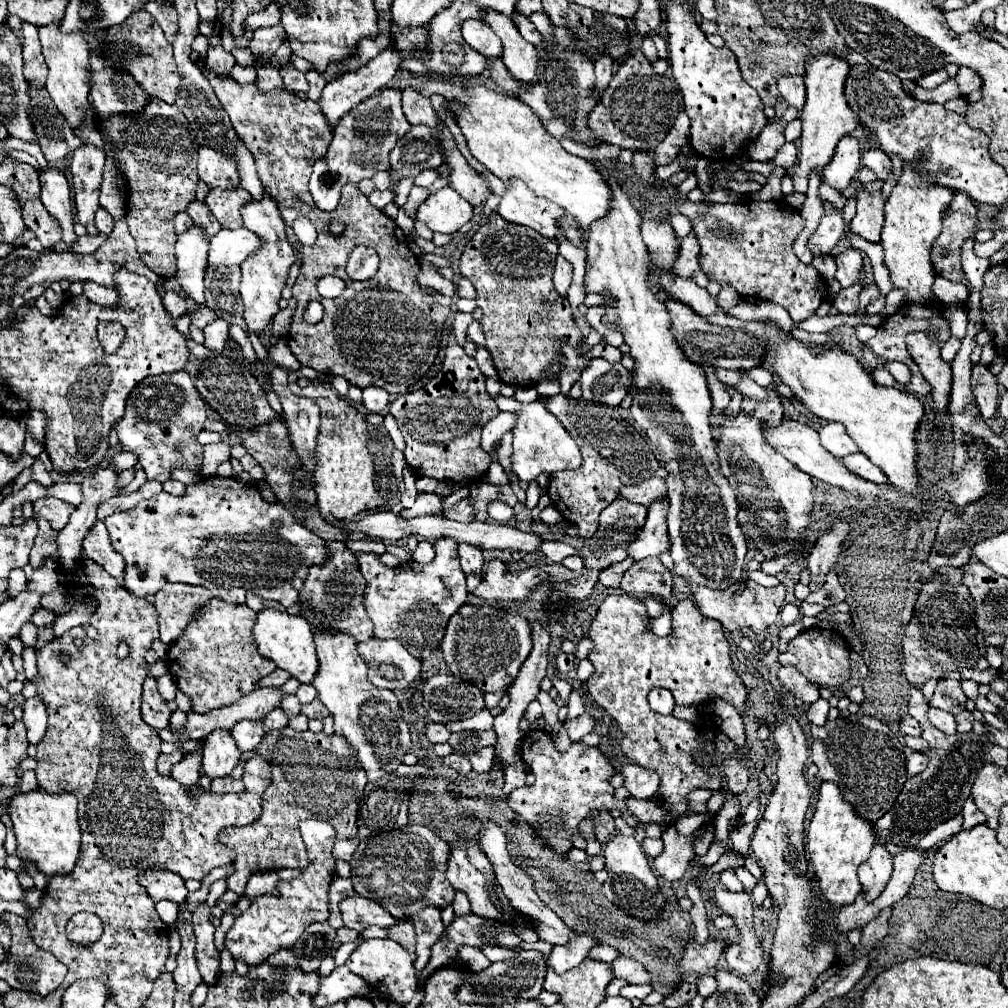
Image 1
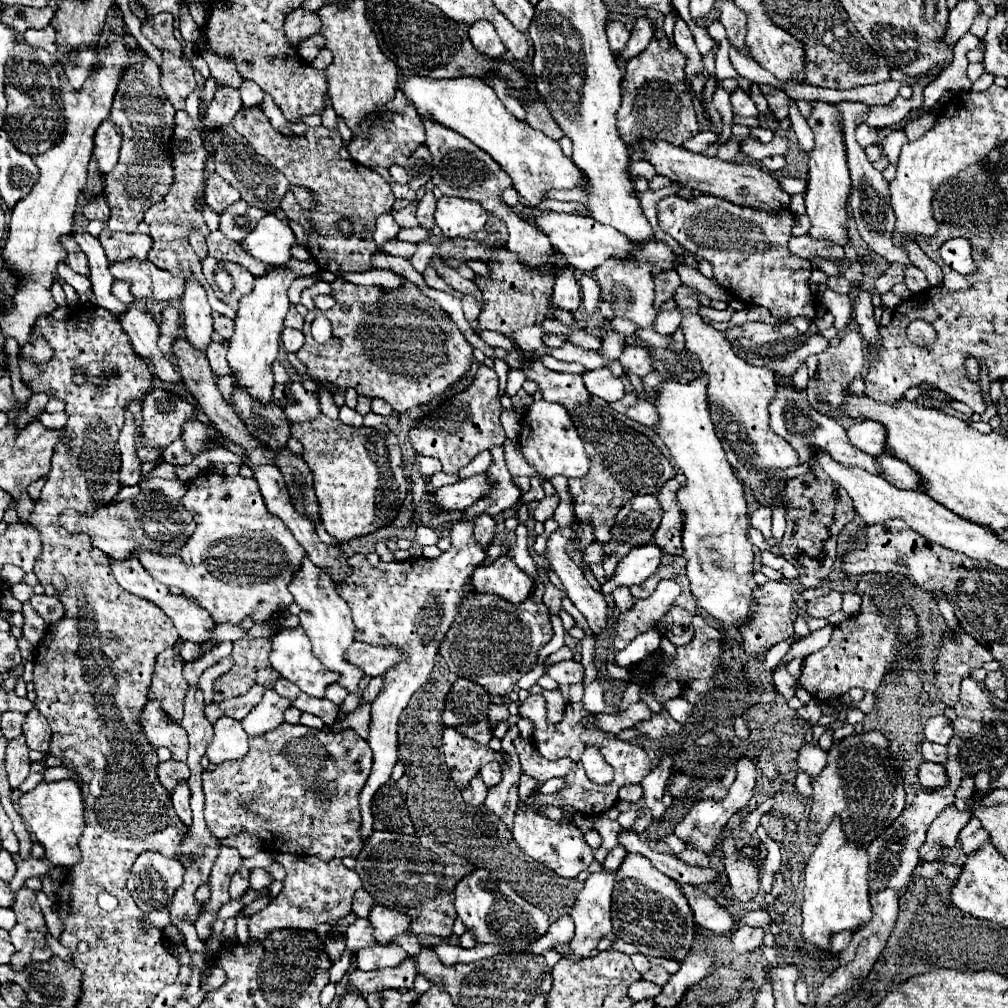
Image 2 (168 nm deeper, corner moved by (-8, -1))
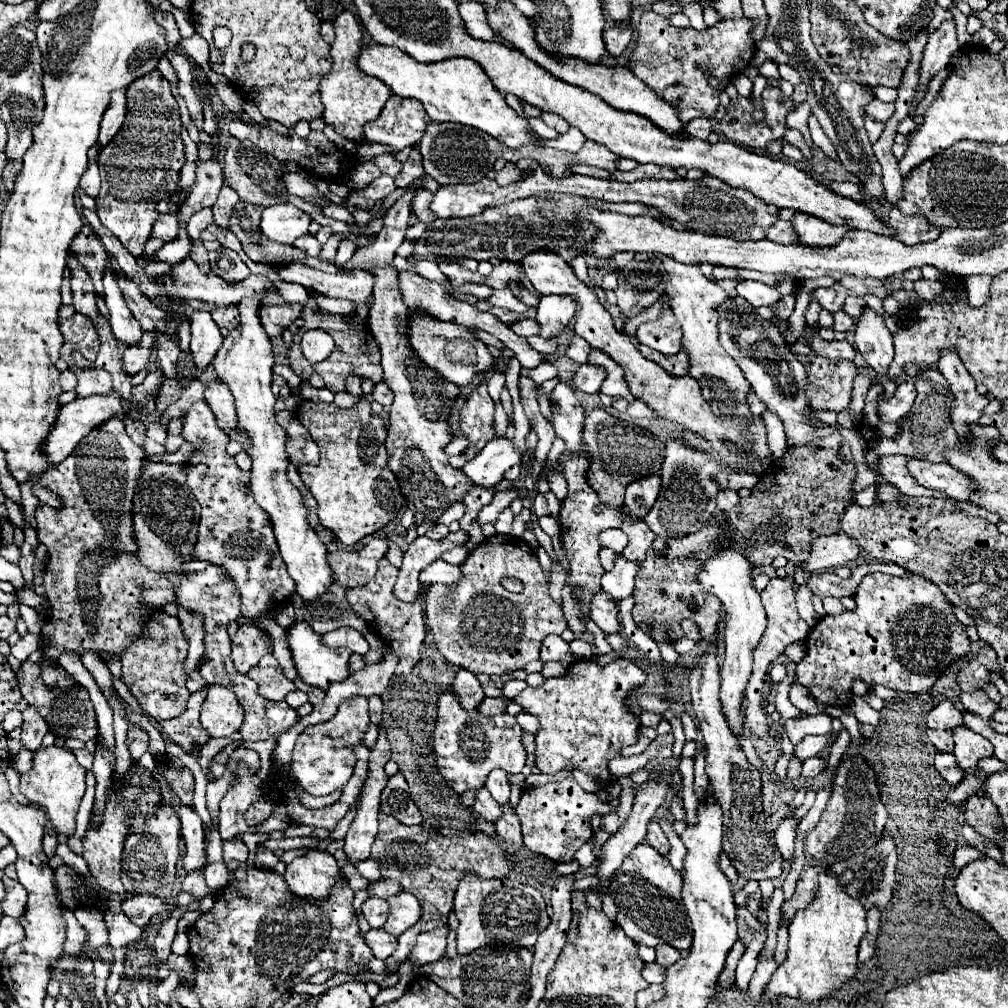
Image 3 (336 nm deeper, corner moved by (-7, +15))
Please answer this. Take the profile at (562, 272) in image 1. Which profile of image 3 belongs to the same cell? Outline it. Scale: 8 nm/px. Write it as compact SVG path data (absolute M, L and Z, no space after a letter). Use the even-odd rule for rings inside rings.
M541 296L537 306L537 322L539 336L555 338L563 332L563 328L571 322L577 312L577 302L571 296Z

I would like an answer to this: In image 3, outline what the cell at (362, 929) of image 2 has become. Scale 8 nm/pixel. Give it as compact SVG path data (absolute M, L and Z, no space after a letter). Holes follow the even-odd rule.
M371 896L369 900L365 900L363 916L365 916L365 920L369 922L371 928L381 928L387 920L387 914L389 914L389 904L387 904L385 898Z

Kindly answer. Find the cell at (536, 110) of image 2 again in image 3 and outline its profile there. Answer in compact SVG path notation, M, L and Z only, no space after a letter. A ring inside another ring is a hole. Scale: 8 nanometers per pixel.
M543 112L543 116L541 116L541 120L549 126L549 128L553 128L553 130L557 130L559 134L565 134L567 130L569 130L569 124L561 118L561 116L555 116L555 114L547 114L547 112Z

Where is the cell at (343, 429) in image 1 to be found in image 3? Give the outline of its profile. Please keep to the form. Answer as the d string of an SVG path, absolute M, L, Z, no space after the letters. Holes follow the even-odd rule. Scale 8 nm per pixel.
M303 400L297 418L321 452L319 466L301 466L299 476L319 504L323 528L333 532L345 546L355 546L361 538L387 526L397 516L403 496L395 474L387 466L387 428L381 416L373 414L367 400L347 410L335 404Z

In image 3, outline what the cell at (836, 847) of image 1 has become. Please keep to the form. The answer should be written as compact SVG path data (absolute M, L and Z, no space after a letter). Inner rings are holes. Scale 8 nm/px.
M821 874L815 902L809 908L799 910L789 924L787 960L773 972L765 986L763 992L767 1000L775 1002L789 996L803 1002L819 1002L831 998L857 972L857 948L865 932L863 906L839 886L837 878Z

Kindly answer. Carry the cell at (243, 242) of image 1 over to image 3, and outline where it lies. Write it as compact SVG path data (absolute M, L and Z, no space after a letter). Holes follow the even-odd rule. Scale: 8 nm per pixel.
M285 202L263 210L261 230L271 240L277 240L281 244L293 244L299 236L307 234L309 222L311 222L309 214Z

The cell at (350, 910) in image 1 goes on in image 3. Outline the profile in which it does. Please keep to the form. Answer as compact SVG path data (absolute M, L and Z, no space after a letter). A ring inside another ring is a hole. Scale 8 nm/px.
M407 892L391 896L389 904L391 904L391 910L385 922L385 930L399 938L405 930L409 930L419 920L421 906L419 906L419 900Z

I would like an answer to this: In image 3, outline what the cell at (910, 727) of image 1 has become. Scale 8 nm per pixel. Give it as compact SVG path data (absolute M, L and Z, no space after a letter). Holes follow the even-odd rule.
M945 700L939 706L935 706L927 714L927 728L943 728L943 730L953 730L963 724L963 714L955 708L953 702Z

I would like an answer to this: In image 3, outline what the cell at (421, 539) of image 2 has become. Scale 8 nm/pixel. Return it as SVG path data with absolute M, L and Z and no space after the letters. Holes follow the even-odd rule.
M455 502L453 506L449 506L449 508L443 512L443 516L437 520L437 524L449 526L453 520L461 520L463 514L465 514L465 510L467 510L467 506L465 506L463 502Z

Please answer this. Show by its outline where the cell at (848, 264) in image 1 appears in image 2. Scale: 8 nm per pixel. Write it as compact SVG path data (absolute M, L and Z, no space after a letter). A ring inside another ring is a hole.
M858 290L854 298L854 320L868 344L878 342L878 326L874 322L874 306L872 306L872 294L866 290Z

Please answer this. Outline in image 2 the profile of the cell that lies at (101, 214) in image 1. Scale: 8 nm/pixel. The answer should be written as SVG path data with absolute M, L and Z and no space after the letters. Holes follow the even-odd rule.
M104 198L84 204L82 212L84 212L84 216L88 220L100 220L100 222L108 222L108 216L110 216L110 208L108 208L108 204L106 204Z

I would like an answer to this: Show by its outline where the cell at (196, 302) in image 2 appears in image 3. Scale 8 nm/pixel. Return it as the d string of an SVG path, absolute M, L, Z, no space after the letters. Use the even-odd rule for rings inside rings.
M193 312L191 314L191 354L195 368L203 372L207 368L215 354L219 352L223 342L223 336L219 332L219 326L211 320L209 312Z

